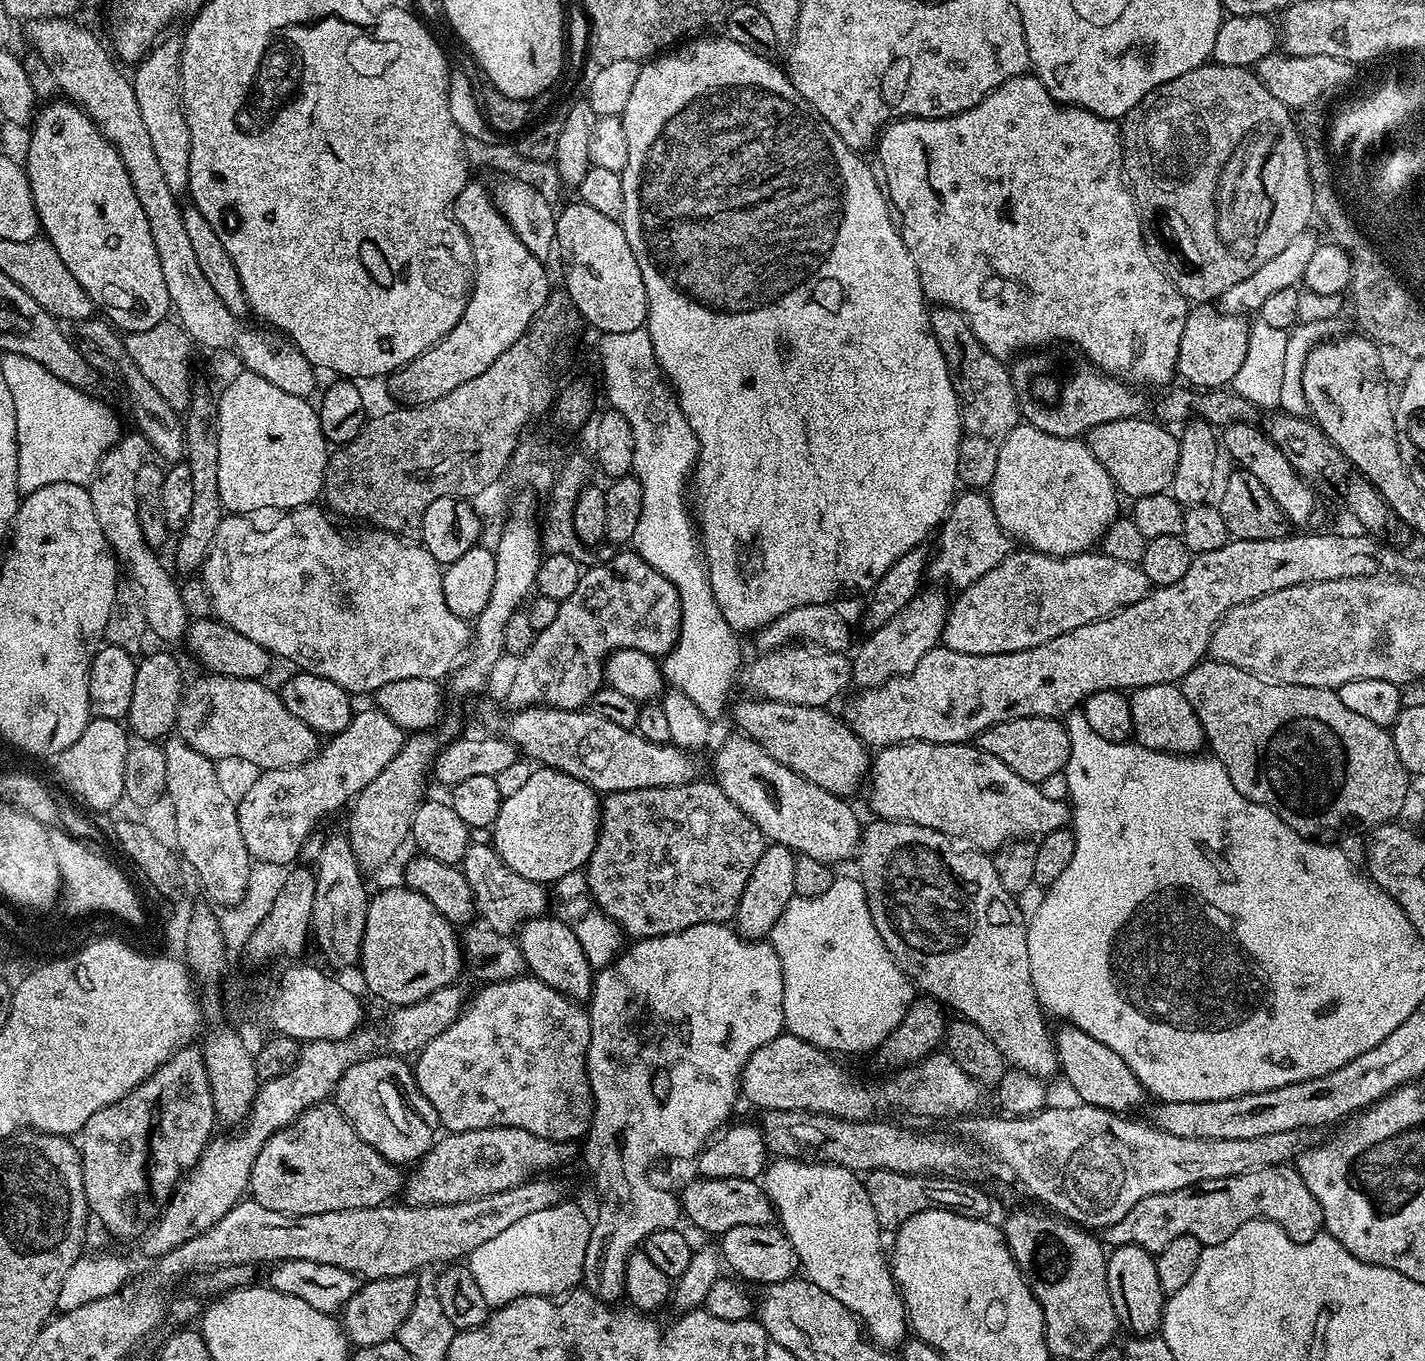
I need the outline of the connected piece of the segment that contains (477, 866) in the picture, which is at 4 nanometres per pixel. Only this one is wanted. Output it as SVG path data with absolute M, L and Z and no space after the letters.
M469 843L462 861L462 871L470 884L479 919L488 924L490 930L498 930L498 934L512 936L520 925L549 911L550 896L544 893L547 892L545 885L522 878L522 874L514 874L514 870L502 862L491 843Z

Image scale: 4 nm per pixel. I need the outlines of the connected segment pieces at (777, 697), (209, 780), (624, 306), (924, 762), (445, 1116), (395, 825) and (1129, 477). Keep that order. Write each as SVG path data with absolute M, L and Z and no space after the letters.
M789 646L776 648L773 652L757 655L757 660L752 660L743 665L738 680L744 683L745 693L755 694L762 700L786 702L794 706L814 706L822 708L831 705L831 700L836 700L852 684L852 662L843 652L831 652L828 648L819 646Z
M168 738L162 747L166 754L166 796L174 804L177 822L175 847L183 863L196 871L205 894L217 906L237 904L246 894L247 879L254 863L238 830L237 801L228 797L214 761L198 754L194 746L179 738Z
M568 204L559 209L556 218L556 248L558 256L560 252L564 259L563 287L574 306L578 306L585 325L593 324L600 334L623 334L625 330L645 327L648 319L646 286L619 219L606 217L588 204Z
M913 740L910 744L891 744L889 748L879 749L870 764L866 792L867 788L873 817L926 826L989 854L995 853L1003 844L1011 844L1013 840L1041 838L1063 829L1072 819L1068 800L1046 798L1039 784L1018 778L1006 762L998 762L994 754L986 754L980 747L968 742L931 744L925 740Z
M531 974L515 976L512 980L484 984L481 989L477 996L475 993L464 1005L464 1011L449 1028L442 1030L438 1038L434 1038L426 1047L420 1049L415 1057L416 1064L414 1060L418 1090L422 1090L426 1098L430 1098L430 1106L434 1106L439 1127L448 1132L465 1132L479 1128L517 1128L530 1130L530 1134L538 1134L538 1138L550 1138L561 1142L576 1142L587 1136L588 1128L592 1125L592 1091L588 1081L588 1047L592 1018L586 1011L585 1005L546 986L546 982L536 979Z
M432 730L411 733L390 766L386 766L386 770L382 770L382 774L351 801L352 813L348 816L346 835L361 869L380 868L390 863L404 840L406 844L409 839L414 814L426 799L424 783L430 780L432 763L442 747L442 740L436 734Z
M1131 416L1118 422L1104 422L1086 434L1088 449L1102 462L1117 489L1128 498L1169 491L1174 470L1178 470L1180 441L1177 433L1155 419L1144 419Z

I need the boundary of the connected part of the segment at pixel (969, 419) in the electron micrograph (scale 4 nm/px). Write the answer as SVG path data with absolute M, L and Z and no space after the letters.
M936 306L931 309L930 319L932 333L946 358L952 385L960 399L958 481L965 489L984 490L994 478L1002 442L1010 438L1010 430L1014 430L1022 420L1012 373L1005 361L990 354L990 350L978 342L968 320L958 310Z

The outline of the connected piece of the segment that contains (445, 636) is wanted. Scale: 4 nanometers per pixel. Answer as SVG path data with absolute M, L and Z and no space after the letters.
M305 506L291 510L263 508L257 512L228 514L223 517L202 567L202 579L206 590L210 590L215 619L238 630L238 634L246 634L250 642L258 642L258 646L279 659L281 656L282 659L297 664L295 667L299 671L318 674L318 678L330 678L330 682L338 682L338 686L342 686L350 694L375 694L382 686L386 686L386 682L402 682L402 678L443 681L443 676L445 675L445 679L455 669L469 647L470 624L469 621L458 618L458 614L450 614L450 606L446 606L446 598L442 594L442 565L424 549L423 543L411 544L411 539L396 536L393 532L364 530L368 532L362 533L360 540L356 536L343 536L336 529L337 521L323 507L316 507Z

